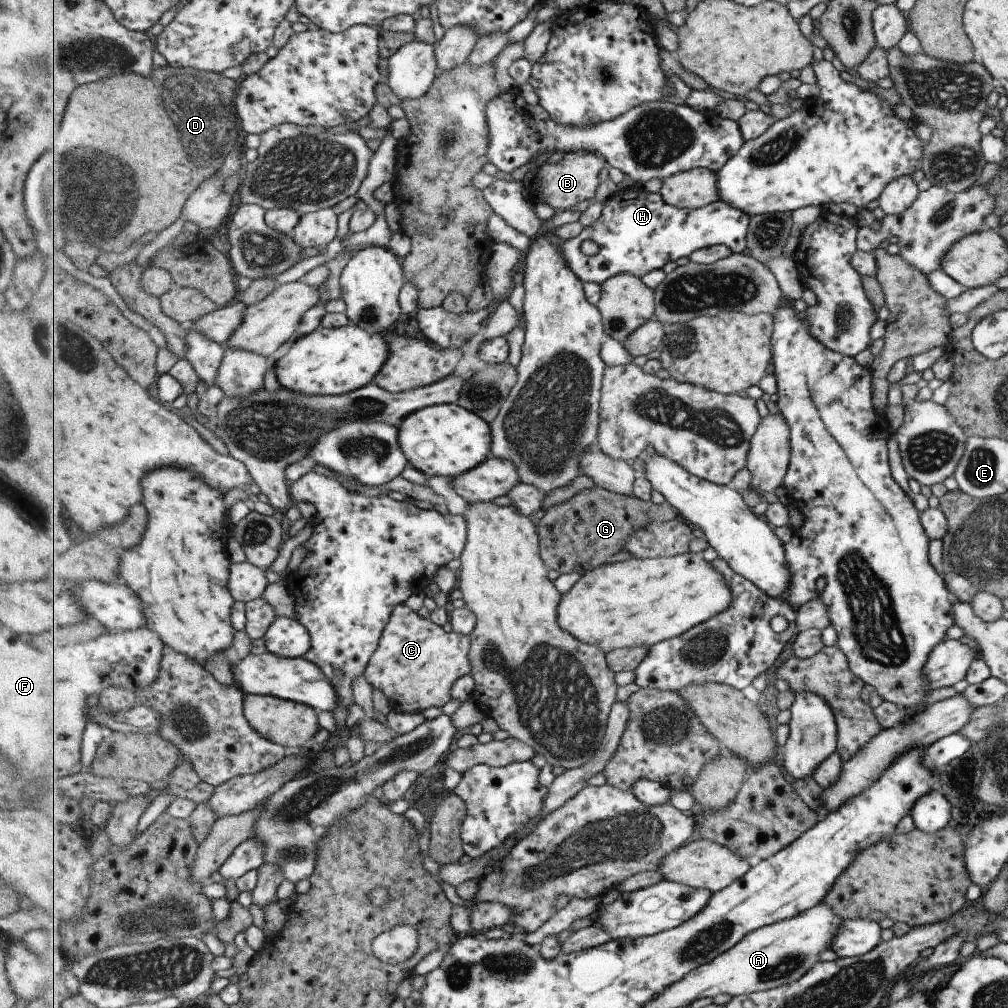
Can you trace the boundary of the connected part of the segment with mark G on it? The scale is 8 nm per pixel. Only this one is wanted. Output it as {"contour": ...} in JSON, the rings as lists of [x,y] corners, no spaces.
{"contour":[[[594,488],[577,493],[569,500],[553,505],[537,518],[542,546],[542,558],[546,565],[559,574],[577,572],[584,575],[621,552],[629,542],[629,536],[653,522],[671,522],[679,514],[666,500],[661,504],[645,502],[622,492]]]}

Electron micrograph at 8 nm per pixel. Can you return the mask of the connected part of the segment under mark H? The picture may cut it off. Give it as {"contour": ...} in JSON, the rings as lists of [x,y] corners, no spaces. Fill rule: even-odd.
{"contour":[[[635,185],[628,190],[617,190],[604,205],[601,218],[596,220],[593,226],[587,226],[575,238],[566,240],[561,246],[556,246],[556,250],[567,258],[571,270],[585,284],[592,282],[602,285],[611,277],[623,273],[634,274],[643,278],[653,270],[661,270],[667,262],[675,262],[679,258],[689,259],[696,250],[723,245],[728,246],[733,253],[742,253],[748,244],[751,217],[749,214],[745,214],[743,210],[732,207],[731,204],[727,204],[723,200],[699,209],[682,209],[667,204],[661,193],[647,192],[641,185]],[[587,240],[598,245],[598,253],[587,256],[581,250],[583,242],[587,242]]]}

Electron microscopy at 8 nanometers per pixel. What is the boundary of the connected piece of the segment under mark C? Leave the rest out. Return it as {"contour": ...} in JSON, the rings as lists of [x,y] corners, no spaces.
{"contour":[[[424,593],[413,594],[405,604],[393,608],[389,624],[385,626],[377,650],[367,662],[364,676],[373,688],[383,692],[393,711],[407,714],[421,713],[431,707],[445,706],[453,696],[453,684],[465,675],[471,675],[469,660],[470,636],[445,632],[420,613]]]}

